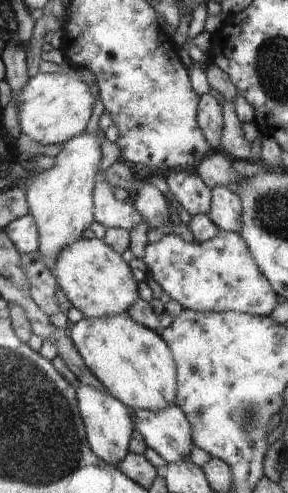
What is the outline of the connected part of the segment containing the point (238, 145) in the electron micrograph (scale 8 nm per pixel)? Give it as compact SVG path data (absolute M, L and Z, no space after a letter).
M225 100L221 107L223 108L223 127L219 150L226 153L233 160L256 162L252 154L252 142L244 137L242 123L234 114L234 103Z

